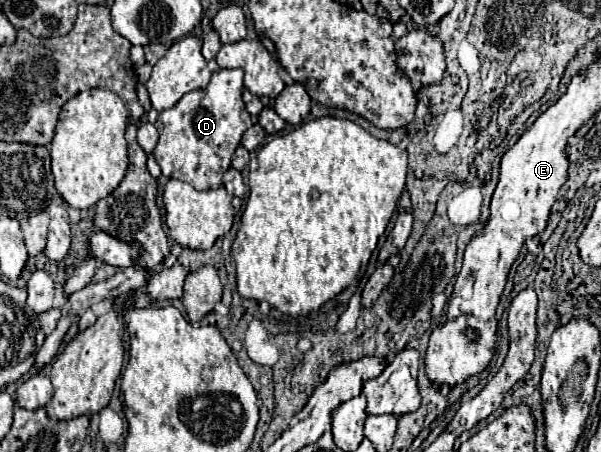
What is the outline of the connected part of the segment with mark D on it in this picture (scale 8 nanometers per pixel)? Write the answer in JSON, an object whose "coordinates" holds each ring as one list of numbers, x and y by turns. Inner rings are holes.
{"coordinates":[[219,69,213,73,207,87,191,91,181,101,159,113,157,129,159,143,155,147,155,161,159,163,165,177,191,183,197,191,217,189,223,173,231,167,231,157,239,147,241,135,251,125,243,101,243,71,241,69]]}

